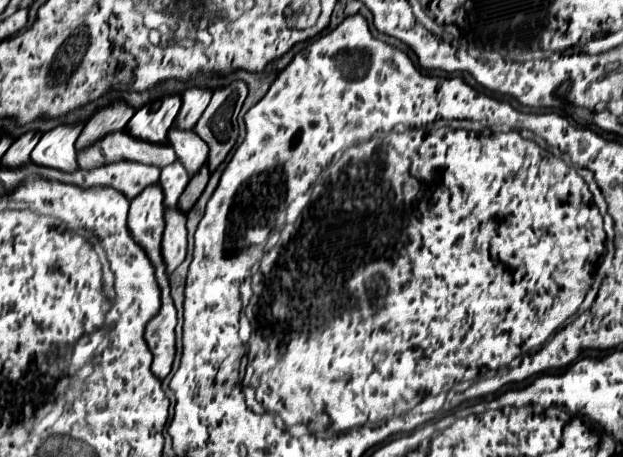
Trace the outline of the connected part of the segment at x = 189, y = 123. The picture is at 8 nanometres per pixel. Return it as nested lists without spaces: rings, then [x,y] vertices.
[[[188,89],[182,97],[182,109],[176,117],[176,127],[182,131],[192,131],[212,97],[210,89]]]

